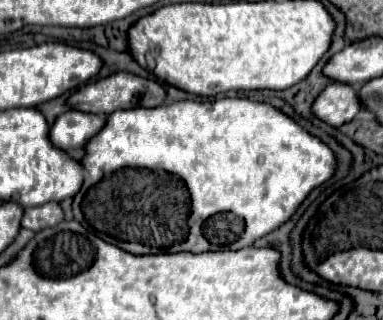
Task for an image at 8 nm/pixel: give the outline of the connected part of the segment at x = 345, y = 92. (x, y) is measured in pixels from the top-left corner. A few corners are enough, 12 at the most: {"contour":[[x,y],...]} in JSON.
{"contour":[[327,84],[311,106],[335,128],[353,120],[361,104],[347,84]]}

